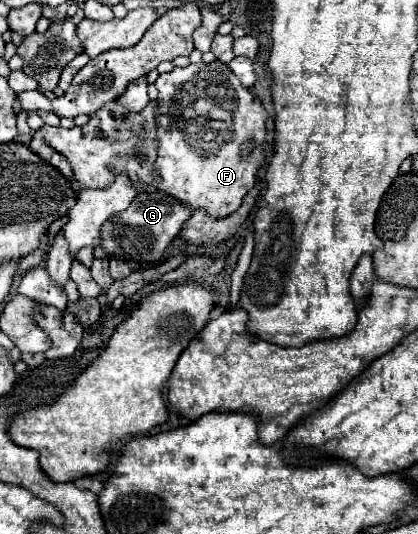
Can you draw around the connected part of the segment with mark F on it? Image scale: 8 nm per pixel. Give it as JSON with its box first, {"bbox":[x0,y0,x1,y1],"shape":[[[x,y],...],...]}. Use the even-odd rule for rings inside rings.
{"bbox":[156,60,266,216],"shape":[[[220,60],[212,64],[198,62],[186,68],[174,68],[170,74],[160,74],[158,88],[158,160],[156,168],[162,176],[160,190],[174,196],[182,204],[192,208],[206,208],[210,216],[228,216],[240,204],[242,198],[256,184],[256,174],[266,160],[266,110],[262,102],[240,86],[236,74]]]}

